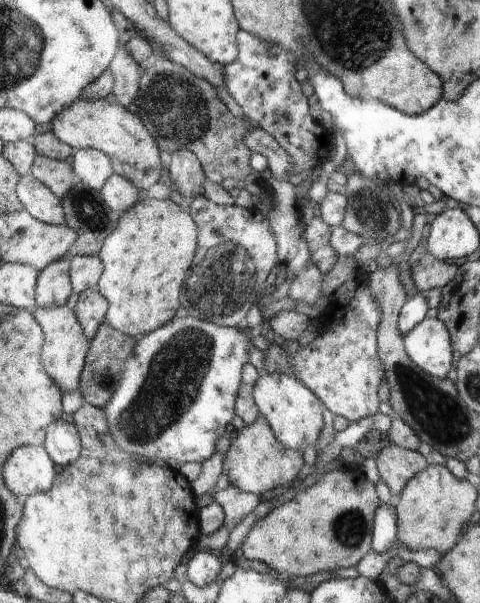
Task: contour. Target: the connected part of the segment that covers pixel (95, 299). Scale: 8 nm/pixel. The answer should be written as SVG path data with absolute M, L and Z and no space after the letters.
M90 288L79 295L73 309L83 326L84 333L91 341L99 331L99 325L106 322L110 302L98 289Z

